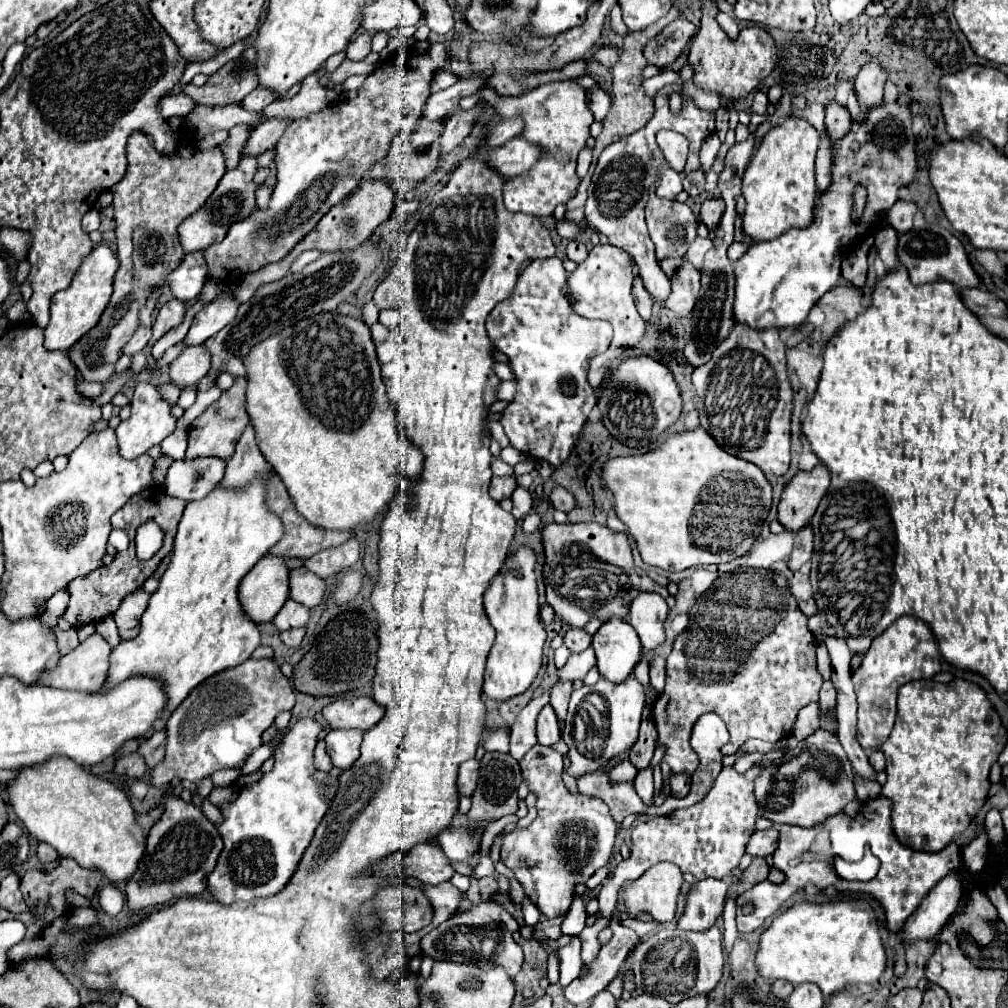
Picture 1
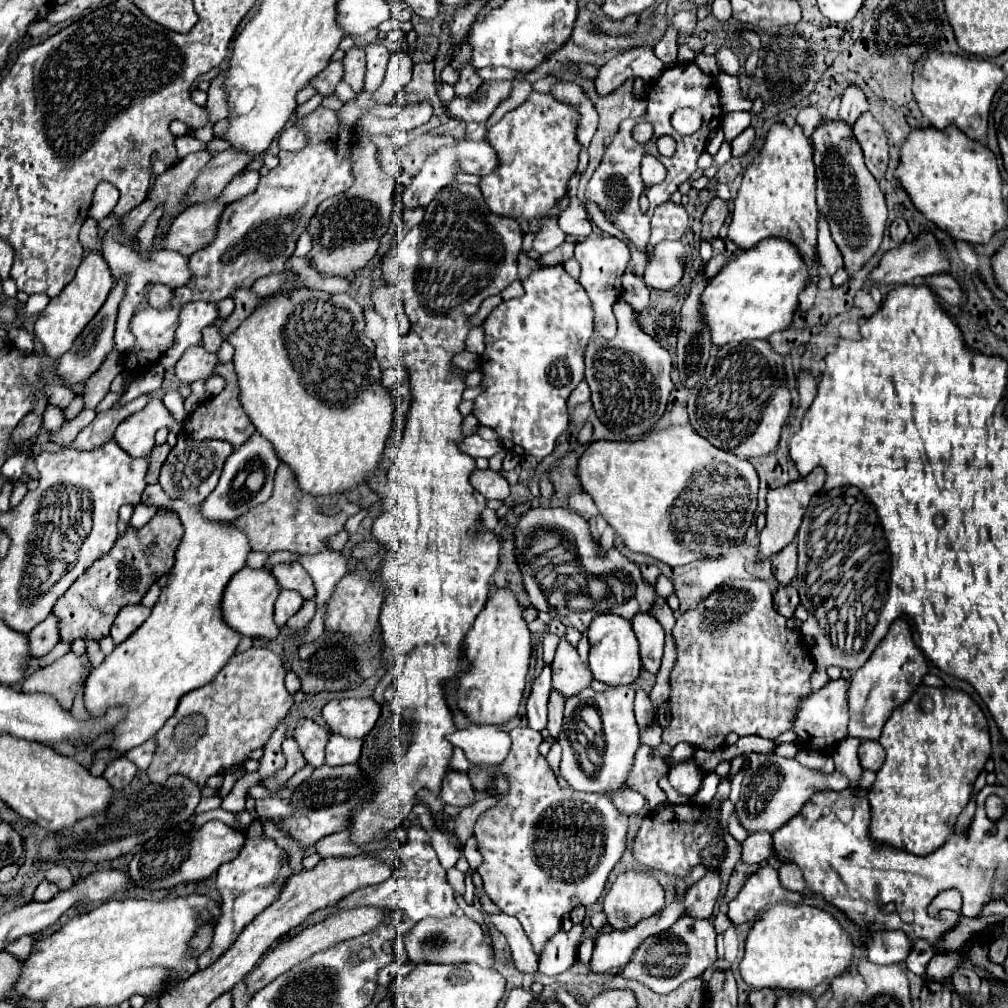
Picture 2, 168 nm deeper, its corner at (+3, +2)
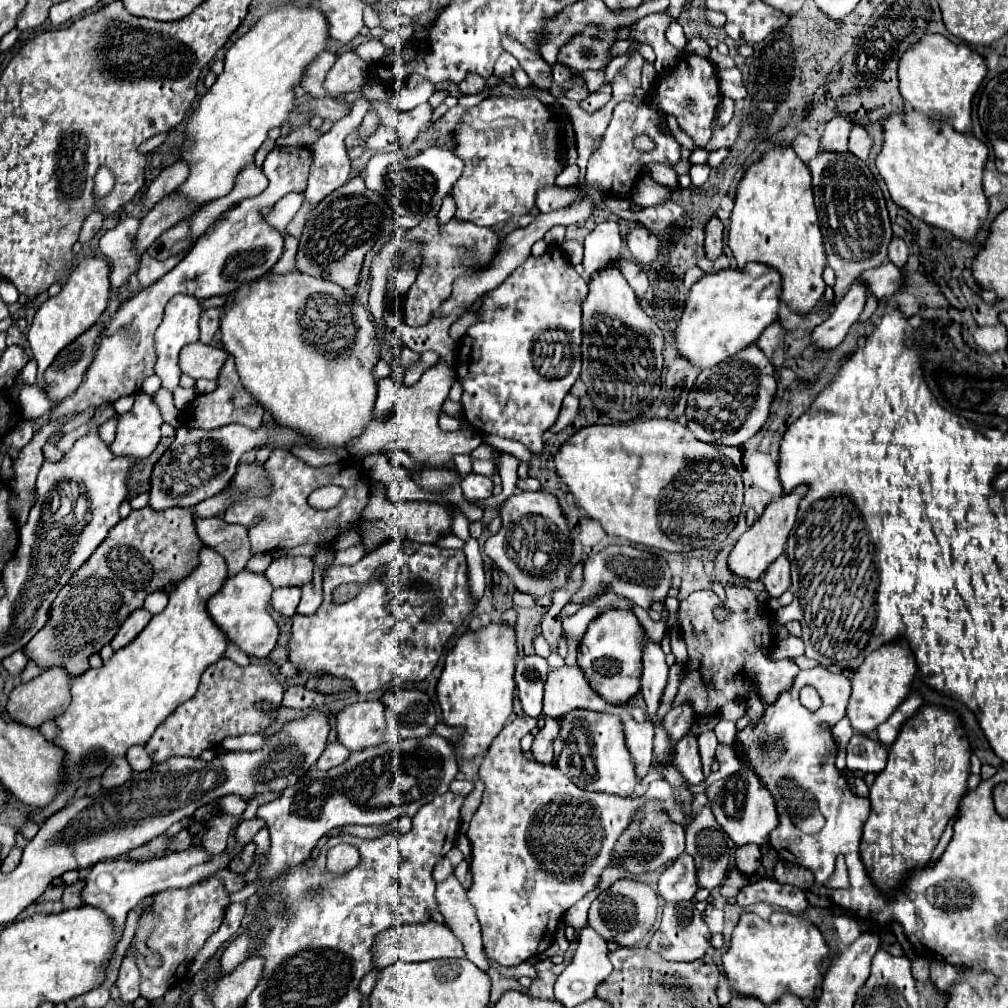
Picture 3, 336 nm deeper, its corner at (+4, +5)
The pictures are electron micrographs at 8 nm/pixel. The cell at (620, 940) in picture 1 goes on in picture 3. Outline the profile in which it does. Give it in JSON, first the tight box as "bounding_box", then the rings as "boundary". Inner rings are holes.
{"bounding_box":[658,854,698,904],"boundary":[[[682,854],[676,862],[672,862],[660,876],[658,894],[664,896],[664,902],[676,904],[680,900],[692,900],[698,890],[696,866],[690,854]]]}

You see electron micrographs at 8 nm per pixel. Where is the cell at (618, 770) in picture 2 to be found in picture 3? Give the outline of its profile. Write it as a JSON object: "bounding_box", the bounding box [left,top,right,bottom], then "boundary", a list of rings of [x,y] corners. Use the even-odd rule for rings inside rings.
{"bounding_box":[566,710,638,798],"boundary":[[[574,710],[568,716],[572,716],[572,720],[566,724],[566,742],[572,742],[572,730],[574,728],[582,728],[588,736],[588,742],[592,746],[592,760],[594,760],[594,768],[596,768],[596,776],[586,780],[586,782],[576,782],[580,788],[590,790],[590,792],[604,792],[604,794],[618,794],[622,798],[630,796],[638,784],[636,774],[634,774],[634,764],[630,760],[630,754],[626,750],[624,744],[624,732],[622,732],[622,724],[616,716],[606,716],[606,714],[598,714],[598,712],[590,712],[590,710]]]}

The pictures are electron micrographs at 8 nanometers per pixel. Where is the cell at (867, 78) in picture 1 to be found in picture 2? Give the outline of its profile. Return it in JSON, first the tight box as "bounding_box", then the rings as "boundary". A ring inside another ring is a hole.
{"bounding_box":[839,85,867,125],"boundary":[[[851,85],[845,89],[843,93],[843,101],[841,101],[841,109],[839,109],[839,119],[853,125],[857,121],[857,117],[861,113],[867,111],[867,95],[861,87]]]}

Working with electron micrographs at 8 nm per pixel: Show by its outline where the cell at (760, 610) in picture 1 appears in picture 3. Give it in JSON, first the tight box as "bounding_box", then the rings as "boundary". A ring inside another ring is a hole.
{"bounding_box":[674,586,800,716],"boundary":[[[728,586],[724,602],[712,590],[694,592],[680,602],[678,622],[682,638],[688,646],[688,662],[684,664],[674,706],[688,702],[698,716],[718,712],[718,708],[730,700],[746,700],[752,686],[760,692],[764,706],[768,706],[782,690],[790,688],[800,672],[792,660],[770,658],[770,612],[748,588]],[[716,606],[730,610],[726,620],[718,620],[714,616]],[[744,664],[748,664],[748,674],[744,674]]]}

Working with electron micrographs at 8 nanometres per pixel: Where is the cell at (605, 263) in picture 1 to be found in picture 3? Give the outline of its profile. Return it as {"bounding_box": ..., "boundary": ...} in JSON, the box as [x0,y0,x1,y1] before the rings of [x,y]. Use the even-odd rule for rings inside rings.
{"bounding_box":[584,220,622,274],"boundary":[[[604,220],[594,226],[594,230],[584,240],[584,274],[592,274],[600,268],[606,268],[616,260],[618,250],[622,246],[622,238],[618,234],[616,220]]]}

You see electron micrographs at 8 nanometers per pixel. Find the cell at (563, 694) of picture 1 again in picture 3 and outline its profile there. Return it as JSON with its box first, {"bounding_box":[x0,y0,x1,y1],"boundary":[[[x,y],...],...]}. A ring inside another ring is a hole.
{"bounding_box":[532,718,558,764],"boundary":[[[546,718],[544,728],[534,736],[532,742],[532,760],[538,764],[554,764],[554,750],[552,750],[552,742],[558,736],[558,722],[556,718]]]}

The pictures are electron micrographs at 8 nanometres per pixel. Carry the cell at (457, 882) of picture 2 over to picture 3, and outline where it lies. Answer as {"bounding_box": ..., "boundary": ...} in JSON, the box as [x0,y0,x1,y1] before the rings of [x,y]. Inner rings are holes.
{"bounding_box":[436,876,488,972],"boundary":[[[448,876],[444,882],[436,886],[438,910],[452,926],[458,942],[466,946],[466,958],[474,962],[480,970],[488,972],[488,964],[482,952],[482,932],[480,924],[474,916],[474,908],[466,902],[466,890],[456,880],[456,876]]]}

